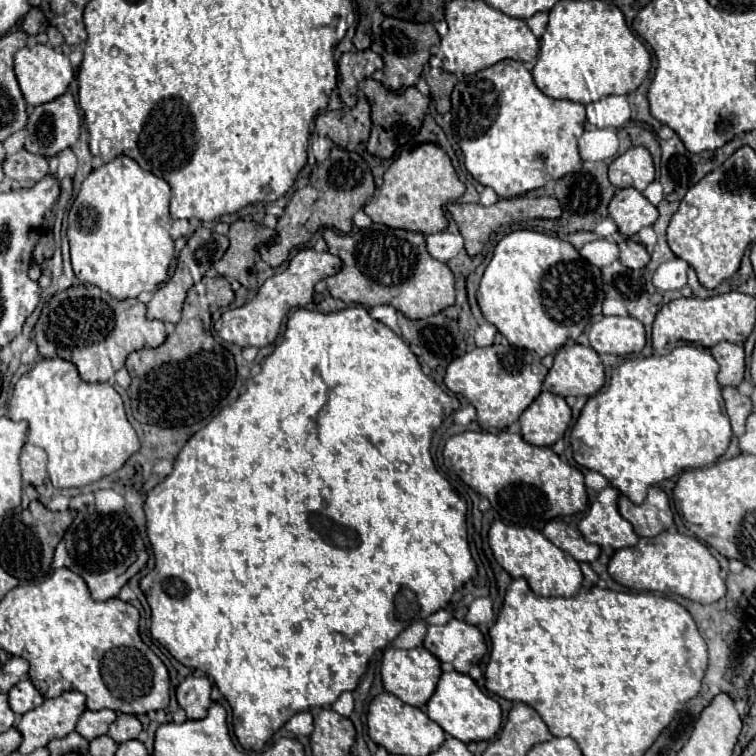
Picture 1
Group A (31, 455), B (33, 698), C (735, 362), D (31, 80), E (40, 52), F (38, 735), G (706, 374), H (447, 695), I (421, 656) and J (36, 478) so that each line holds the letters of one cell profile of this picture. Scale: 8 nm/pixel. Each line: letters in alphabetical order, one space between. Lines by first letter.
A J
B
C
D E
F
G
H
I

